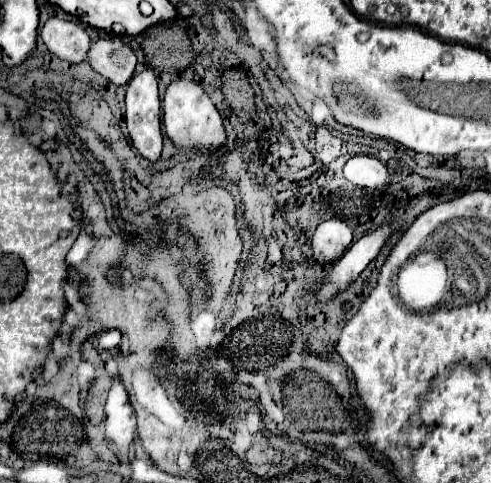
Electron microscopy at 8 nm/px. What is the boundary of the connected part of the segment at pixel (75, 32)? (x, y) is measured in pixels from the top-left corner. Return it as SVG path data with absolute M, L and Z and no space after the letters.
M50 17L44 23L40 35L50 53L54 53L56 57L70 63L80 63L86 59L90 37L80 25L64 21L60 17Z

